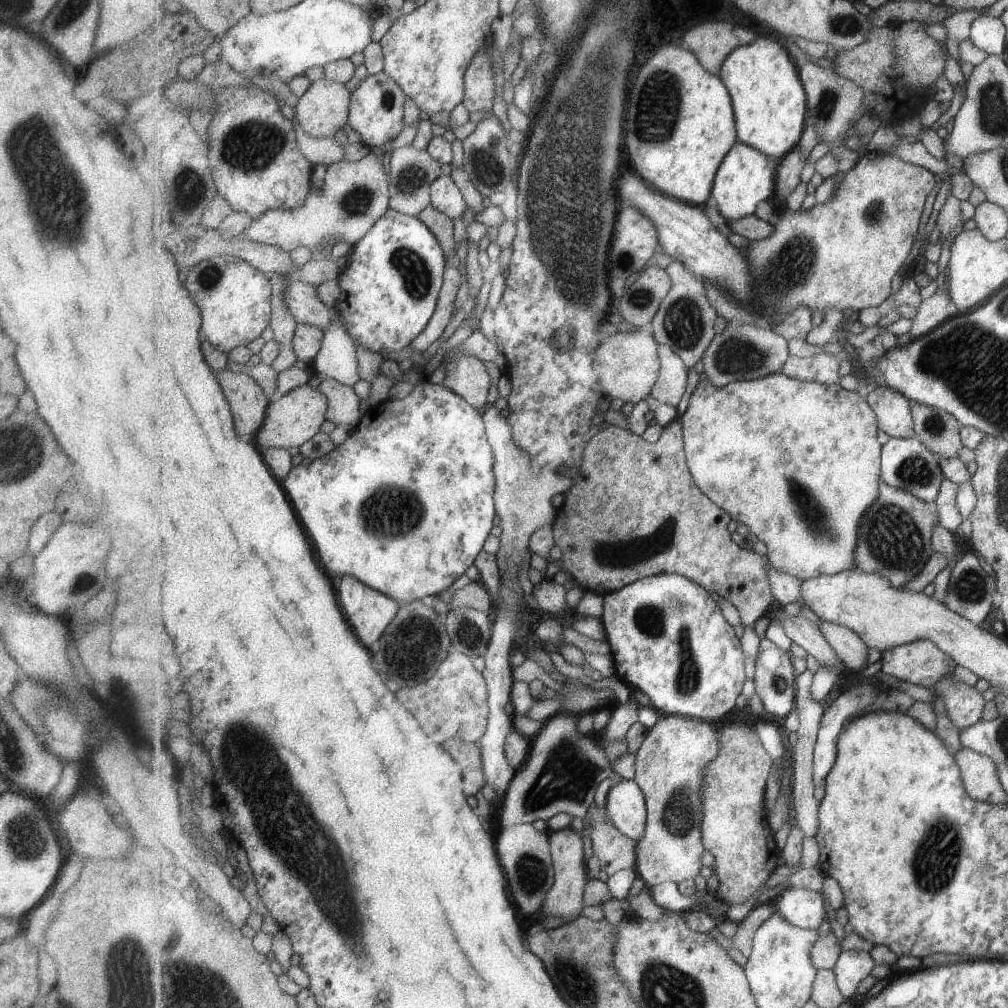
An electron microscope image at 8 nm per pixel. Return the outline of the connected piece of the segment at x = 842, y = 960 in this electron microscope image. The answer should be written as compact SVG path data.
M847 950L841 954L834 972L837 976L839 990L845 999L853 999L859 984L871 975L875 968L871 954L865 951Z

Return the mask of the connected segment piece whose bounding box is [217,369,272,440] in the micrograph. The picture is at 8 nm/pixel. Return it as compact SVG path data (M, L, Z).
M219 370L217 378L221 380L221 386L225 388L225 394L229 396L237 432L241 436L255 438L259 430L263 428L268 416L268 408L271 399L265 394L265 390L246 371L233 374L231 370Z

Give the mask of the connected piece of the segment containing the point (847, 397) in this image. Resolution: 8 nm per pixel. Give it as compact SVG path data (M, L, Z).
M782 373L768 375L761 379L733 382L725 388L717 388L711 382L702 380L698 382L690 396L688 409L680 418L684 425L686 457L696 484L713 500L714 504L727 510L733 521L746 525L759 541L765 543L770 566L779 572L787 572L801 580L809 580L858 568L855 552L859 542L859 524L863 520L863 514L869 510L869 506L881 496L883 448L879 442L880 425L877 412L863 397L859 391L849 392L839 384L801 381Z

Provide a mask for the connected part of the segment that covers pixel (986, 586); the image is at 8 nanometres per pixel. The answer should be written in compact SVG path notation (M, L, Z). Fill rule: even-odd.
M965 549L952 565L951 582L947 590L949 594L947 594L945 606L972 624L979 625L985 620L989 610L996 607L996 585L994 579L989 578L979 565L979 557L972 553L970 549Z

